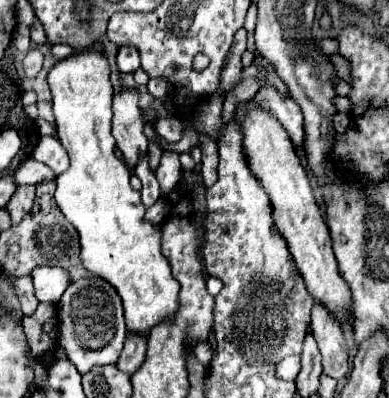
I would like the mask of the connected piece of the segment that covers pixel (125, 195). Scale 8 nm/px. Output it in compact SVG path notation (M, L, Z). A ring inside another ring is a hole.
M75 50L49 72L53 114L59 140L71 158L71 166L57 176L55 202L81 238L81 262L95 276L107 280L123 300L129 334L149 336L155 324L173 320L179 310L179 282L161 254L161 228L173 216L185 216L191 206L179 204L161 224L145 220L139 192L129 184L129 168L113 154L109 64L101 50Z

